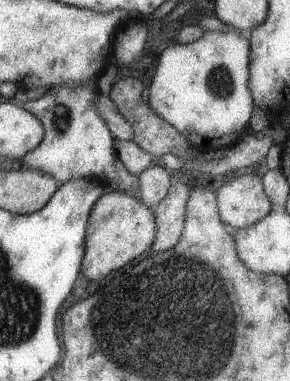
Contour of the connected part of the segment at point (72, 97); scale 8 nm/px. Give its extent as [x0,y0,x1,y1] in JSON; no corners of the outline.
[20,83,138,196]

